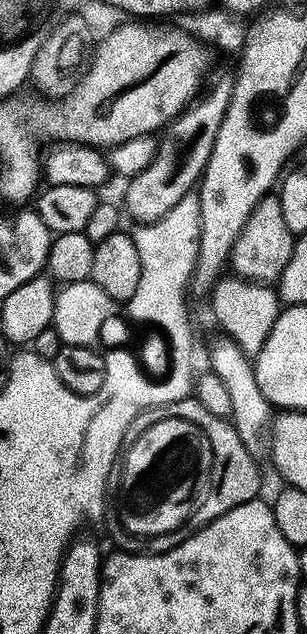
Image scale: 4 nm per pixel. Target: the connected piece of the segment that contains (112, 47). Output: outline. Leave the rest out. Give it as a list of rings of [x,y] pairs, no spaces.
[[[126,21],[114,29],[95,44],[92,64],[83,68],[84,76],[75,80],[72,91],[59,101],[44,101],[40,123],[56,139],[52,141],[102,145],[109,139],[107,143],[113,145],[151,136],[197,98],[200,82],[205,82],[210,71],[209,48],[179,26],[155,27],[152,23]]]

